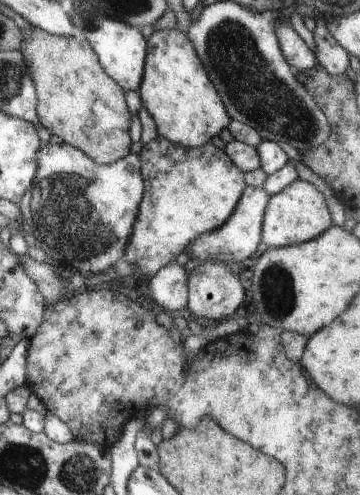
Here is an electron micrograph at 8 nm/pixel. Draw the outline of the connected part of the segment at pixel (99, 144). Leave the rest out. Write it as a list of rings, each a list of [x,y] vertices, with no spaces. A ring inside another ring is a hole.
[[[30,25],[23,30],[23,43],[18,50],[25,56],[37,86],[40,123],[50,134],[59,136],[64,143],[83,151],[100,165],[107,165],[126,156],[130,146],[130,112],[124,104],[124,94],[119,83],[100,66],[98,55],[80,35],[53,35],[43,28]]]

